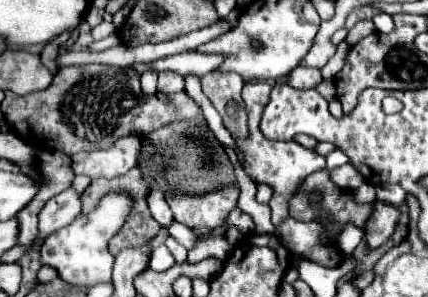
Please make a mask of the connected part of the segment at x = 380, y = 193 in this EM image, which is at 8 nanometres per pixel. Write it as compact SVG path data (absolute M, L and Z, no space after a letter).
M379 185L377 187L377 199L399 205L399 207L407 207L407 193L397 185Z

